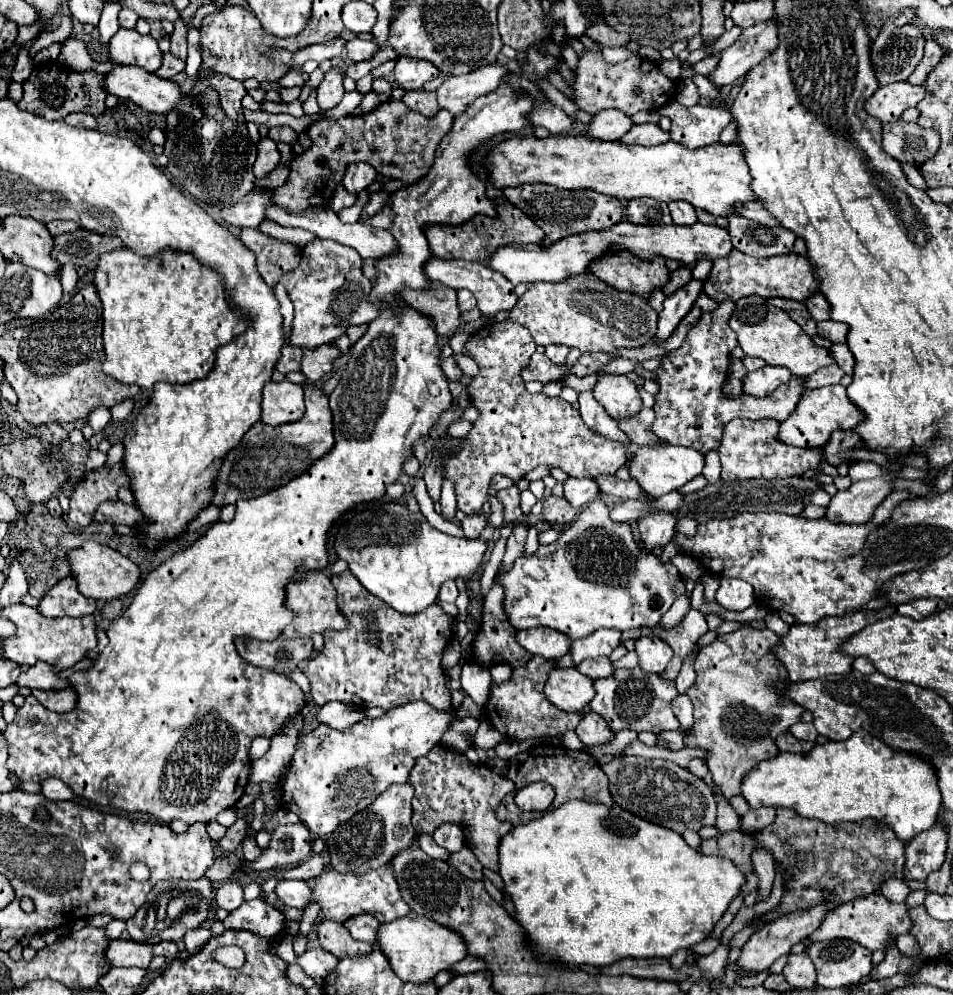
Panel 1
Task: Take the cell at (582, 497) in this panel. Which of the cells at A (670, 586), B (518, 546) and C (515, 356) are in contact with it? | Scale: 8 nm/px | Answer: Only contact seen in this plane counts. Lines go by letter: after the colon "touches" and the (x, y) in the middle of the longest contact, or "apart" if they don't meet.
A: touches (588, 502)
B: apart
C: touches (581, 477)

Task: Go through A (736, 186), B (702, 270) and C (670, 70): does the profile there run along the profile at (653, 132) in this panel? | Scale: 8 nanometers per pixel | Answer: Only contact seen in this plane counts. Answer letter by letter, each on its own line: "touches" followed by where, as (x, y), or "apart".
A: touches (644, 145)
B: apart
C: apart

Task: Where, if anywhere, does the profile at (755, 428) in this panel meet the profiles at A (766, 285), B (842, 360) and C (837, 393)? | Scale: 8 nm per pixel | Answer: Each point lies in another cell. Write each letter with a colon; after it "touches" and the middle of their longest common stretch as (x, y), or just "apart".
A: apart
B: apart
C: touches (793, 444)

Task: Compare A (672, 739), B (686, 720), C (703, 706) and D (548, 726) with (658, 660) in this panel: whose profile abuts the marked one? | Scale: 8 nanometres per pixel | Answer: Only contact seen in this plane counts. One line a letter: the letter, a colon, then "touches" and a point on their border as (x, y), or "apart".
A: apart
B: apart
C: apart
D: apart

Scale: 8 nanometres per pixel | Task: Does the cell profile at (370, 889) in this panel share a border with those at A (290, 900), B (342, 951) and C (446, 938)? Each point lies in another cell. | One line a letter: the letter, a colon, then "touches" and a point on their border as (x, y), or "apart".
A: touches (312, 893)
B: touches (333, 920)
C: touches (397, 918)

